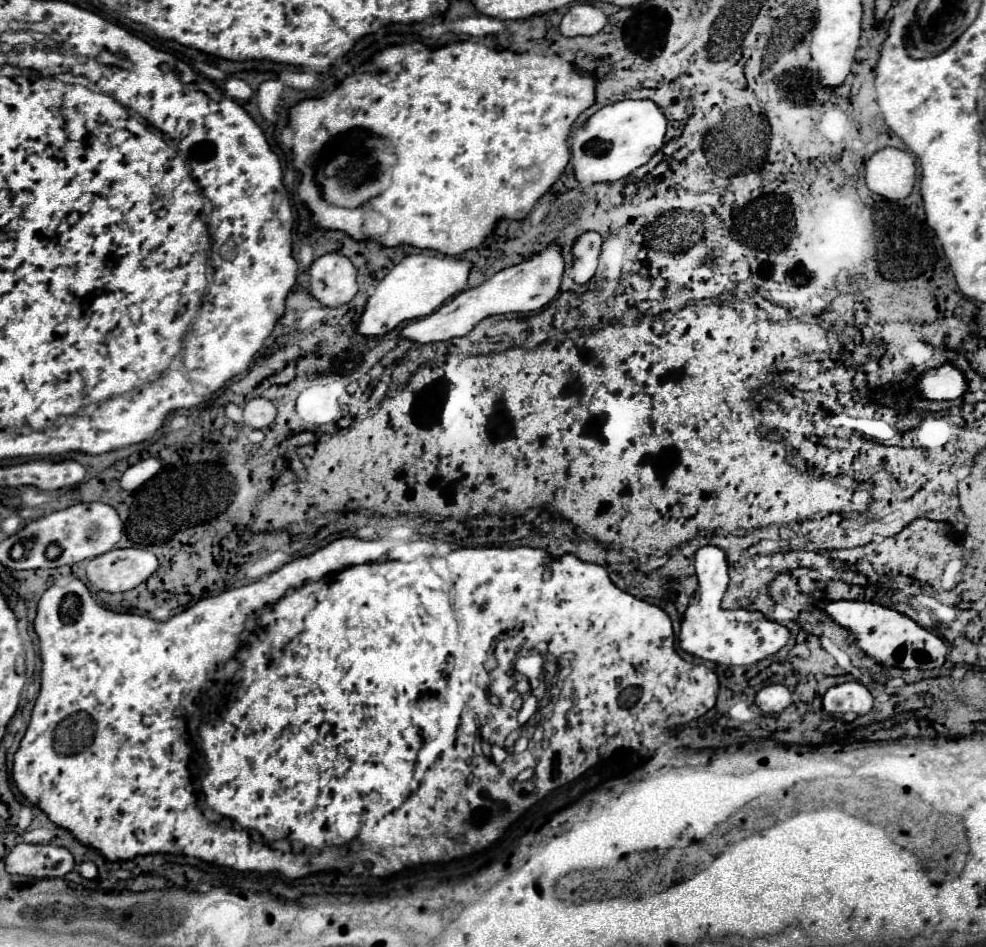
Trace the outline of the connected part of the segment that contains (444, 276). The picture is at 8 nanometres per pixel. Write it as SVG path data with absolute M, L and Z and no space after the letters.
M428 254L406 256L376 286L374 294L368 298L366 310L356 330L364 336L384 336L402 322L424 318L436 312L448 298L466 290L470 270L472 270L472 262L462 258L454 260L450 256L428 256Z

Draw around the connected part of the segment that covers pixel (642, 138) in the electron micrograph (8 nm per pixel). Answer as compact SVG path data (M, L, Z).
M622 100L600 108L576 130L572 140L572 166L578 182L616 182L646 164L662 146L666 116L652 100Z

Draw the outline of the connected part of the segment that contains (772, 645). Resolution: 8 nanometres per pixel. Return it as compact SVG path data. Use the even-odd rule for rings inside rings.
M704 546L696 554L696 576L700 582L700 600L686 608L682 616L678 644L684 652L726 666L756 664L790 640L790 630L778 622L768 620L758 610L722 610L720 602L729 583L726 554L716 546Z

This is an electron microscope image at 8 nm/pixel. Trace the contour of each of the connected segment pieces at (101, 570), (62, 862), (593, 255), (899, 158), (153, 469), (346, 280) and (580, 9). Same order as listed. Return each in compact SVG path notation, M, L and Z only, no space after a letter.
M142 548L110 550L88 562L86 576L104 592L126 592L145 582L158 568L158 558Z
M18 844L6 856L6 870L10 874L32 878L62 878L74 868L74 856L66 848L52 844Z
M584 232L578 236L578 240L572 246L572 258L574 258L574 280L578 284L586 284L598 266L598 254L600 254L602 238L598 232Z
M884 148L870 156L866 166L868 188L888 200L910 196L916 182L914 158L898 148Z
M148 458L148 460L140 460L138 464L130 466L124 476L120 478L120 486L124 490L136 490L140 488L144 482L148 482L152 476L156 476L160 472L162 464L156 458Z
M324 254L310 266L310 292L324 306L336 308L350 302L358 292L356 268L342 254Z
M576 4L572 6L560 24L560 32L562 36L574 38L574 36L594 36L598 34L604 26L606 26L606 16L600 8L592 6L592 4Z

